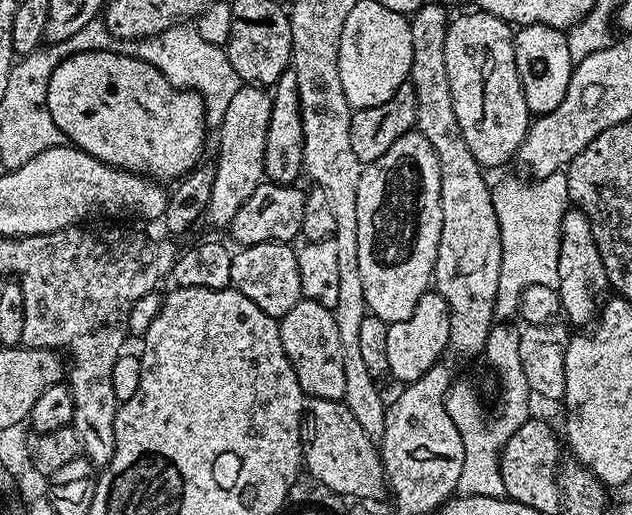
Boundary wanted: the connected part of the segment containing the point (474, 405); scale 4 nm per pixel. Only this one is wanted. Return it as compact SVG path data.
M506 321L493 324L487 335L484 357L496 371L502 391L502 405L498 409L498 419L484 419L484 409L477 393L466 383L455 382L445 399L447 412L458 426L459 436L463 443L463 467L459 477L457 492L468 496L505 496L505 485L502 482L500 469L500 450L506 441L517 432L530 418L529 399L532 392L526 381L525 370L521 363L521 341L519 328L512 327Z

